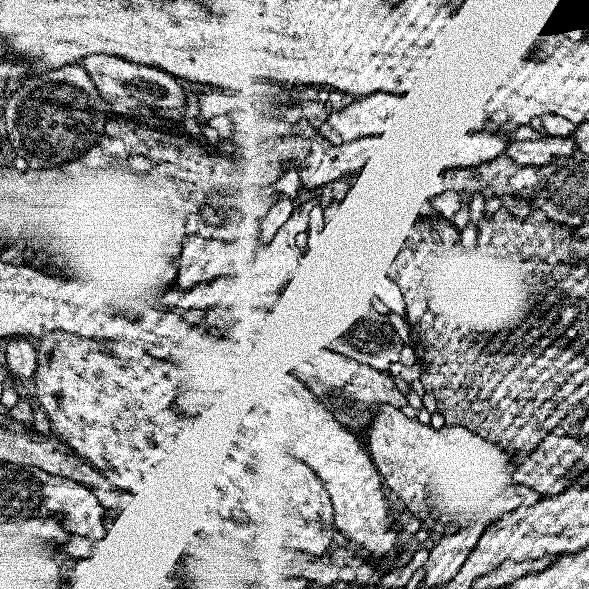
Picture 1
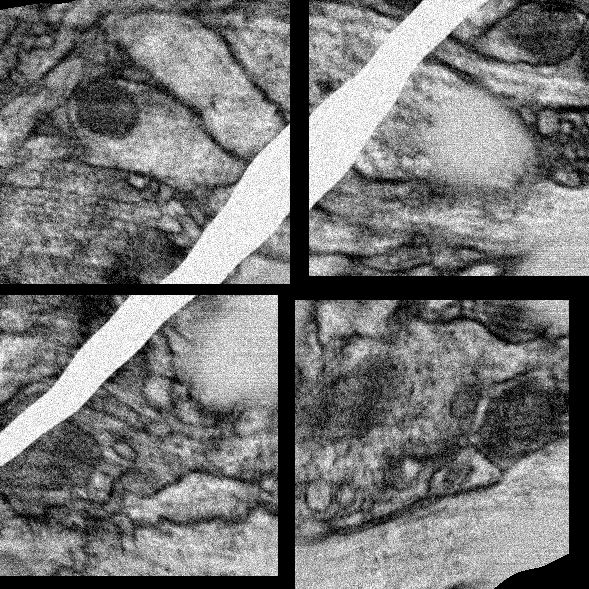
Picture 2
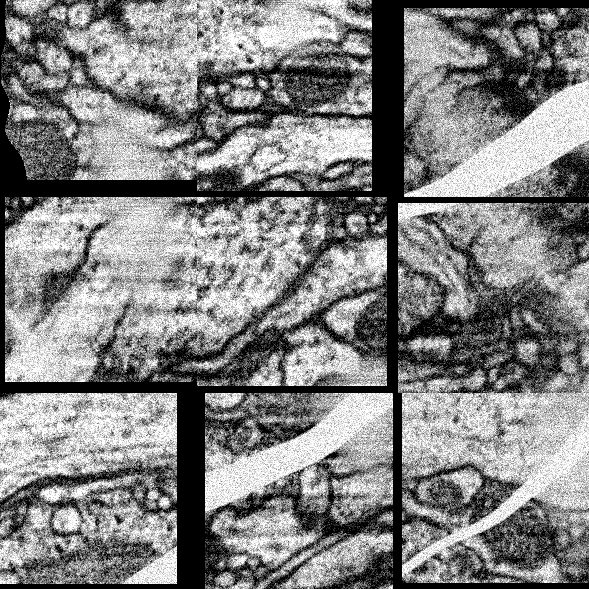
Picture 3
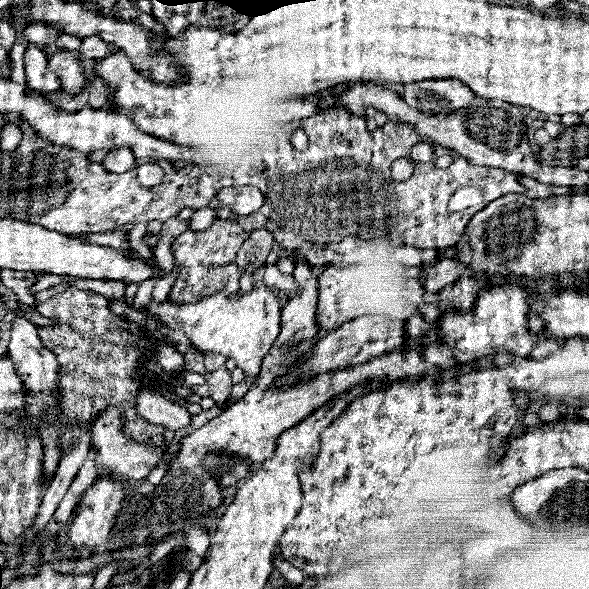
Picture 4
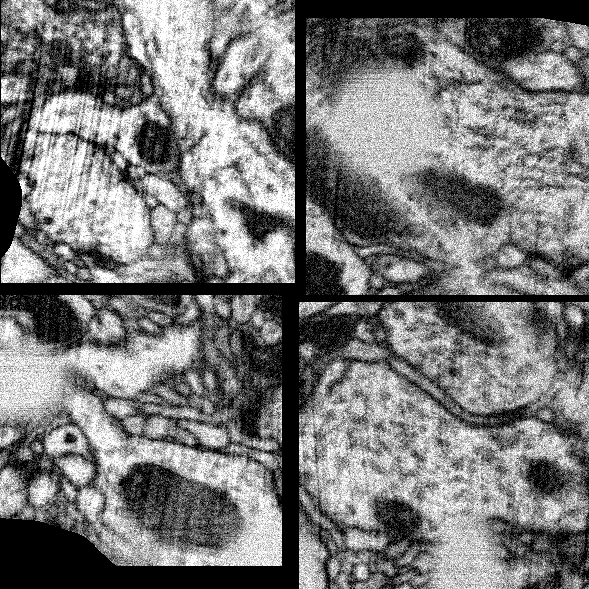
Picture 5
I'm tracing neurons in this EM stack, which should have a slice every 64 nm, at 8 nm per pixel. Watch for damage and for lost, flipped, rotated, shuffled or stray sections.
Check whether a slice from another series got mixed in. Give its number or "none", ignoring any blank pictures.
5

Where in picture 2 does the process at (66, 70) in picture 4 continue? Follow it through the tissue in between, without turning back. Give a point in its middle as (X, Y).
(99, 537)

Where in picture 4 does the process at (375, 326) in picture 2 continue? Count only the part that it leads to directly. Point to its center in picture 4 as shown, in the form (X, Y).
(346, 295)

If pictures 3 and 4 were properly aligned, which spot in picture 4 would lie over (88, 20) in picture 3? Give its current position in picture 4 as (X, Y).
(104, 47)

